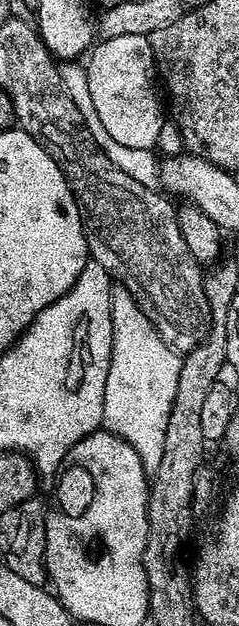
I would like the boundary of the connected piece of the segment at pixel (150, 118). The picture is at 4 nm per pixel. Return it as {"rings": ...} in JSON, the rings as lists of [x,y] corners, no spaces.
{"rings":[[[129,33],[125,37],[113,37],[96,42],[86,56],[85,66],[89,77],[89,93],[93,97],[93,106],[97,109],[97,117],[101,121],[101,125],[105,125],[105,133],[109,133],[109,137],[113,137],[113,141],[118,141],[120,145],[125,145],[129,149],[154,148],[159,134],[163,131],[165,107],[164,104],[163,107],[159,104],[161,91],[157,86],[155,58],[150,38],[146,35]]]}

